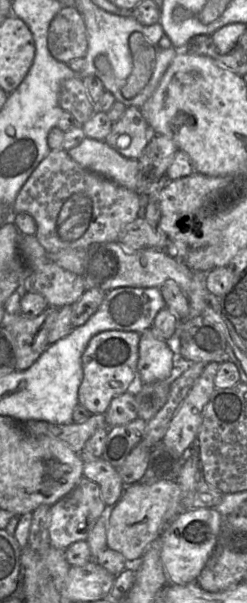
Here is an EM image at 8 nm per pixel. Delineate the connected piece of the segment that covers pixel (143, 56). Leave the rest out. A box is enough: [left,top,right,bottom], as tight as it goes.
[122,32,157,99]

